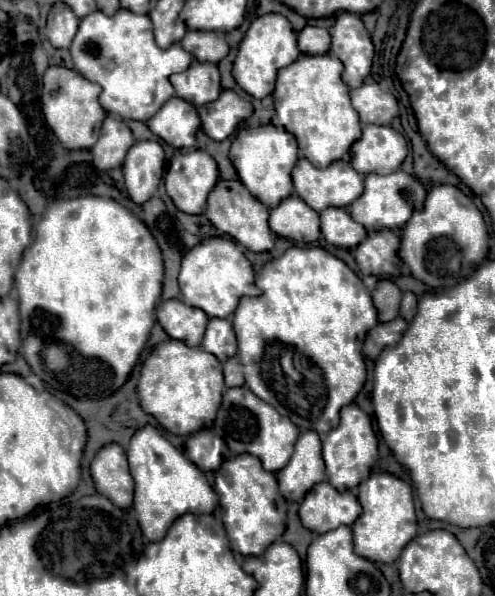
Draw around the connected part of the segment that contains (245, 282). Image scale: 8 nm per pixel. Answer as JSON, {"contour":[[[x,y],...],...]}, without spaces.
{"contour":[[[211,237],[205,243],[195,245],[183,257],[179,287],[181,287],[183,303],[189,303],[191,307],[201,307],[209,317],[221,317],[221,319],[233,315],[241,297],[261,293],[255,287],[249,259],[241,253],[241,249],[231,239],[225,237]]]}

